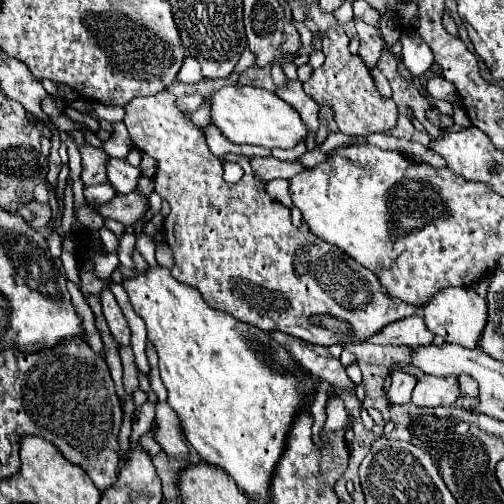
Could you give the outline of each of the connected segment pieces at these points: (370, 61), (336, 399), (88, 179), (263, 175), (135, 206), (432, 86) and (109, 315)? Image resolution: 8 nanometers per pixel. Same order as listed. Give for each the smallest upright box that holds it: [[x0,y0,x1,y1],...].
[[354,20,386,70],[324,394,348,432],[82,144,108,186],[250,156,304,184],[90,192,148,226],[426,76,458,104],[101,288,131,346]]

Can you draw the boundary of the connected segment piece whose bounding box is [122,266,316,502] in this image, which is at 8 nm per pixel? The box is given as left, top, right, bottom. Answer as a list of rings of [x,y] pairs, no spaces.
[[[164,266],[136,272],[134,278],[124,278],[122,286],[134,312],[146,322],[148,342],[154,344],[160,358],[158,368],[168,390],[168,404],[180,416],[186,440],[206,464],[222,468],[248,496],[268,502],[270,478],[284,450],[294,412],[304,406],[304,400],[312,402],[308,396],[316,392],[316,378],[310,378],[310,374],[298,366],[268,332],[242,324],[230,314],[212,310],[196,288],[176,282]]]

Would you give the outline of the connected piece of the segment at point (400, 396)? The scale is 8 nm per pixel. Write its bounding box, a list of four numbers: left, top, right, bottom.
[390,370,416,404]

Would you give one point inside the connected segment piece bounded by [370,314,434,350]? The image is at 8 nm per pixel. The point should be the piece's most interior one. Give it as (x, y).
(411, 332)

